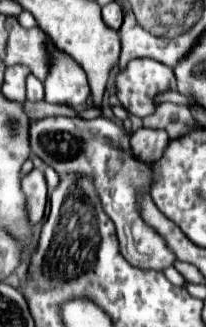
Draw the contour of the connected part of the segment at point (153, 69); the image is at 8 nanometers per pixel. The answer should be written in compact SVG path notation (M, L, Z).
M133 59L115 77L115 89L121 105L137 117L147 117L155 111L153 99L159 91L175 89L171 67L155 59Z

